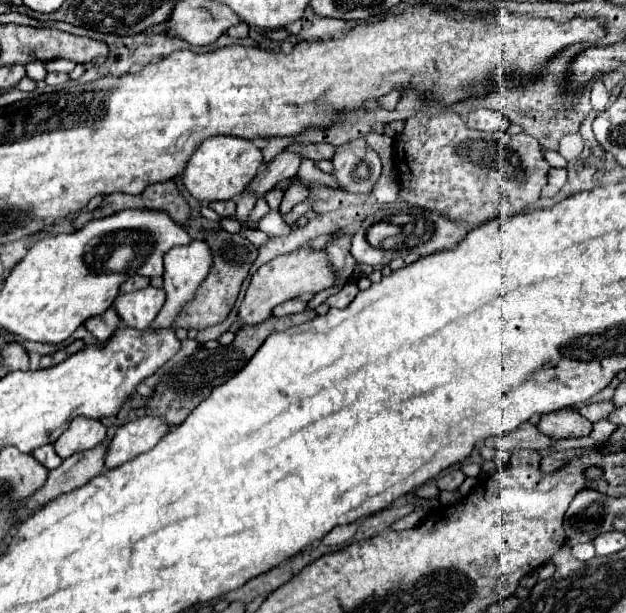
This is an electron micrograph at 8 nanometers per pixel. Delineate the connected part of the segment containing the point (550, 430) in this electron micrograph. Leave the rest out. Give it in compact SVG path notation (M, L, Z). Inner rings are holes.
M562 408L554 414L546 414L536 426L550 438L576 438L586 436L592 430L592 422L586 420L576 408Z

